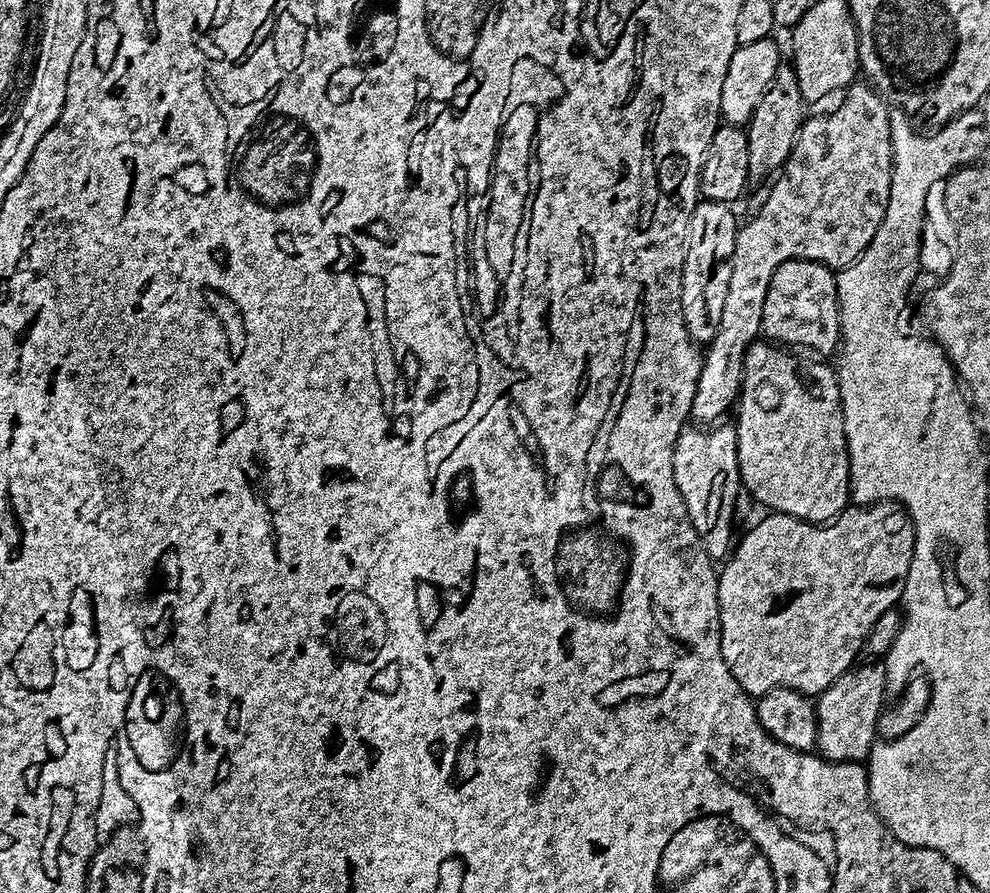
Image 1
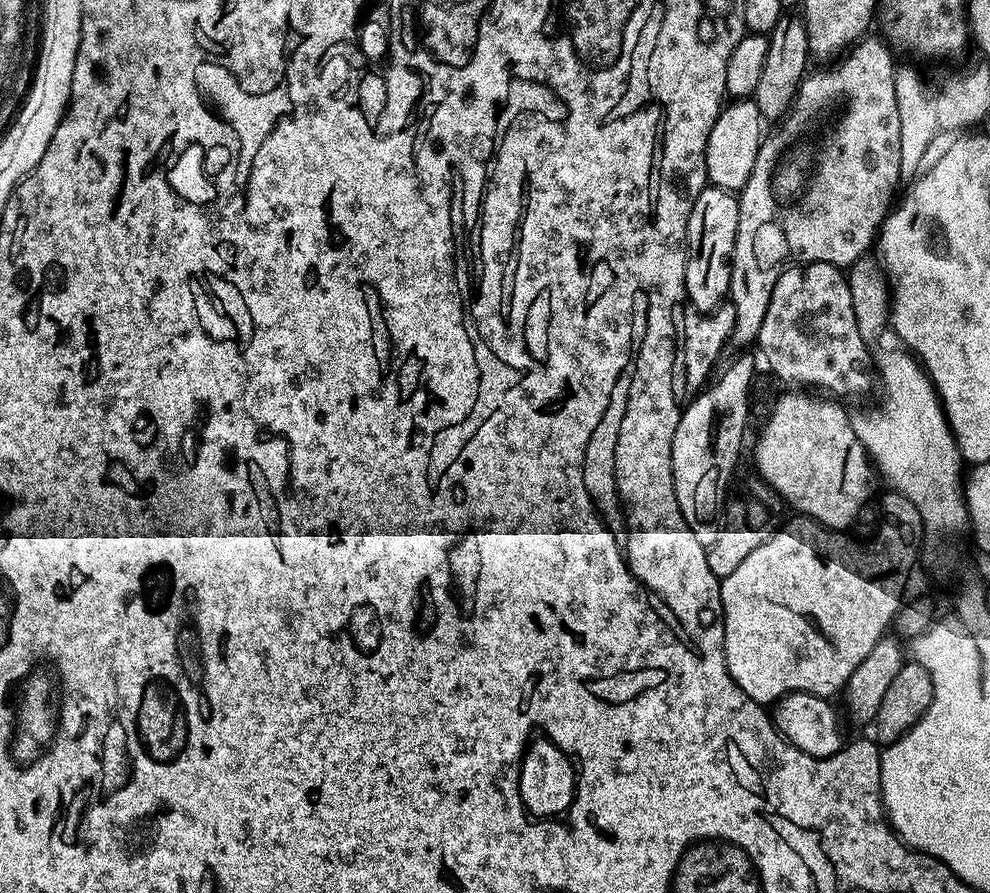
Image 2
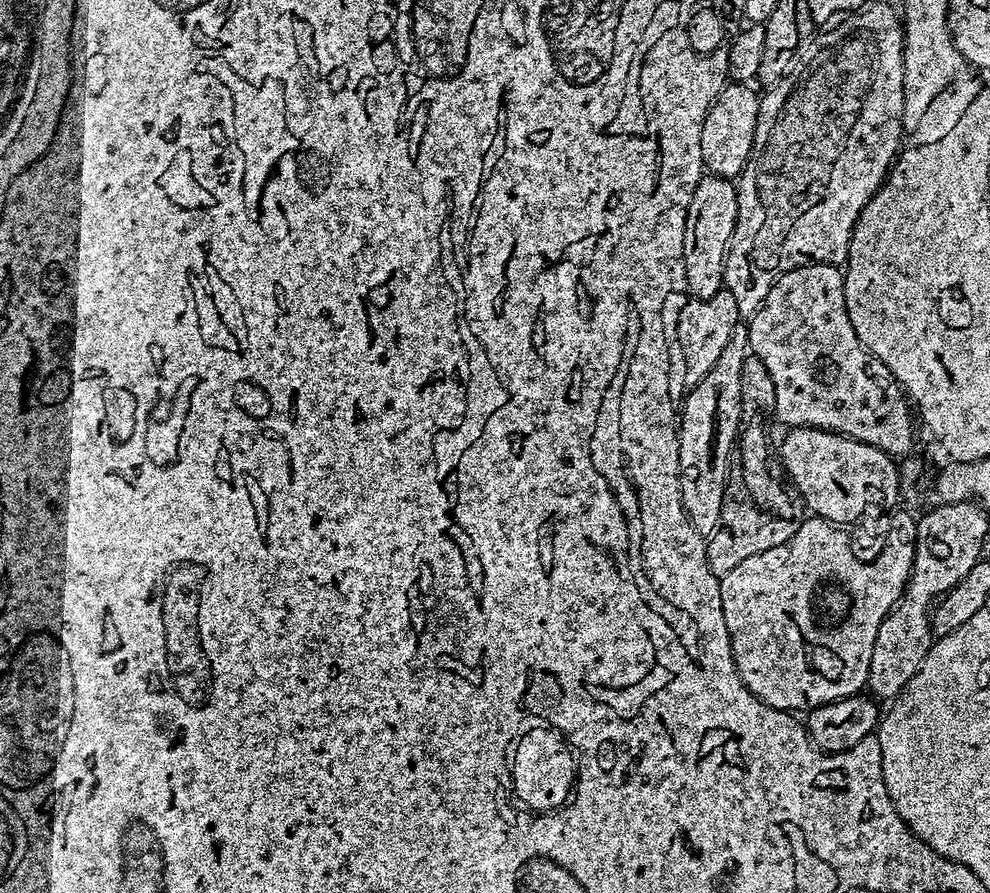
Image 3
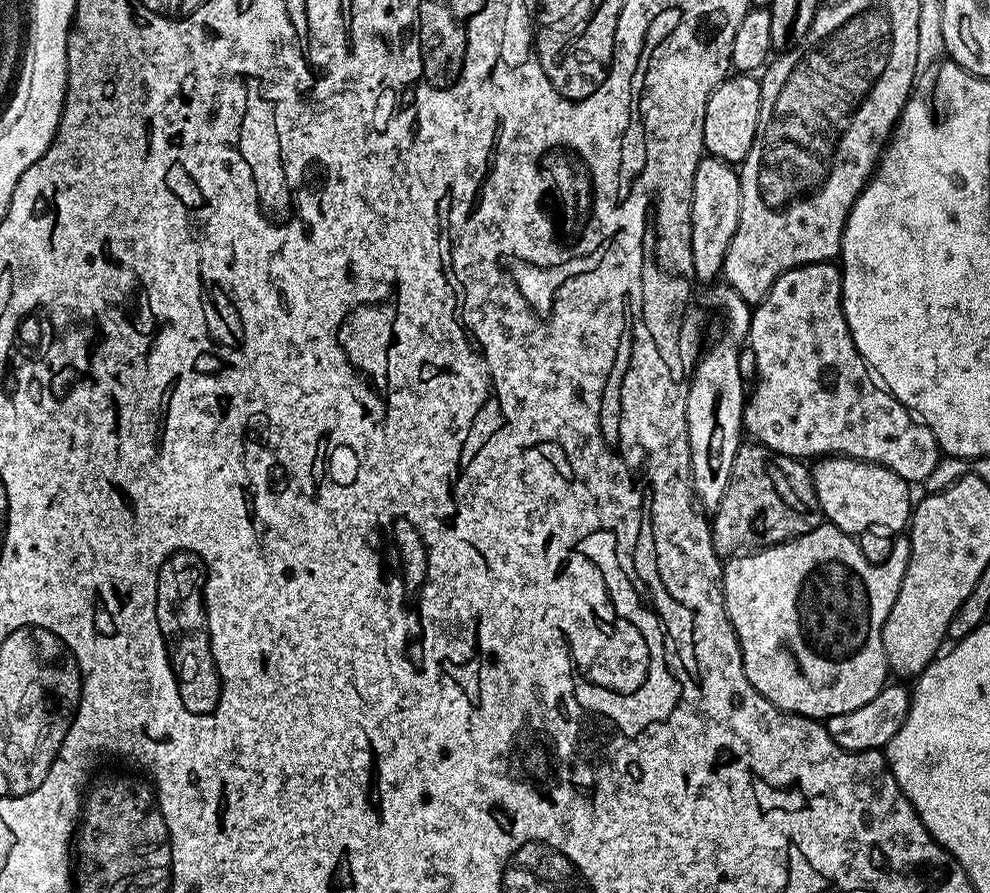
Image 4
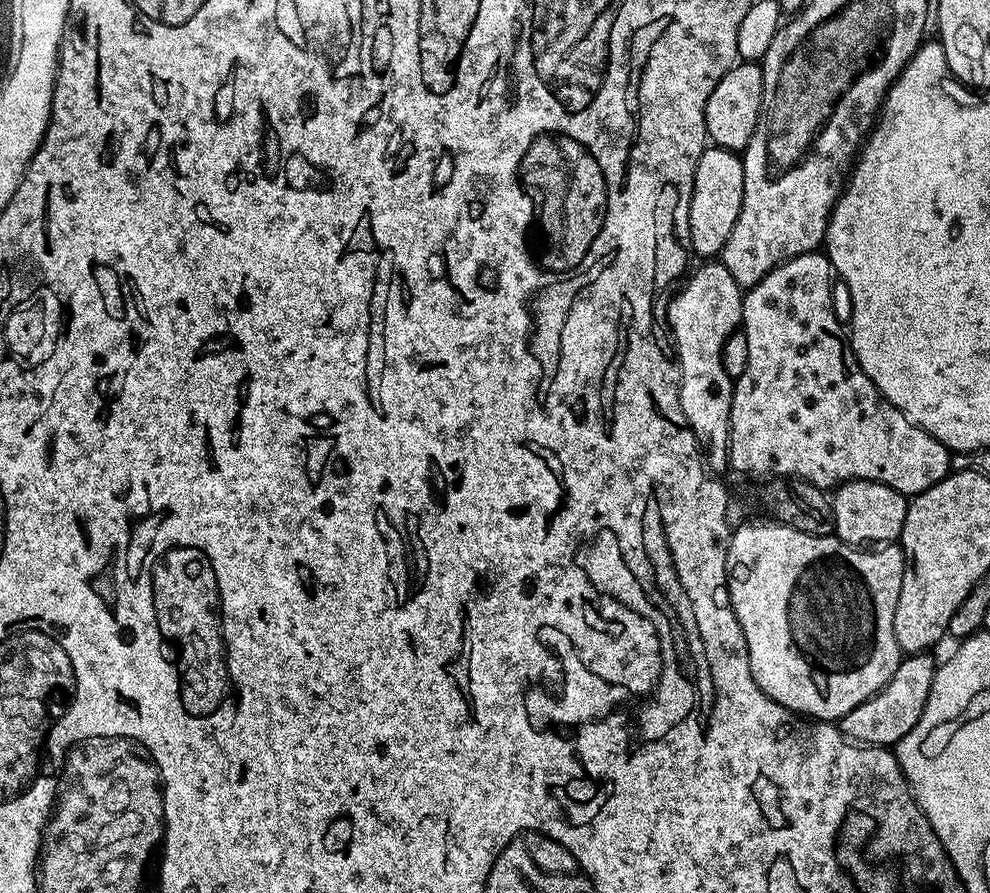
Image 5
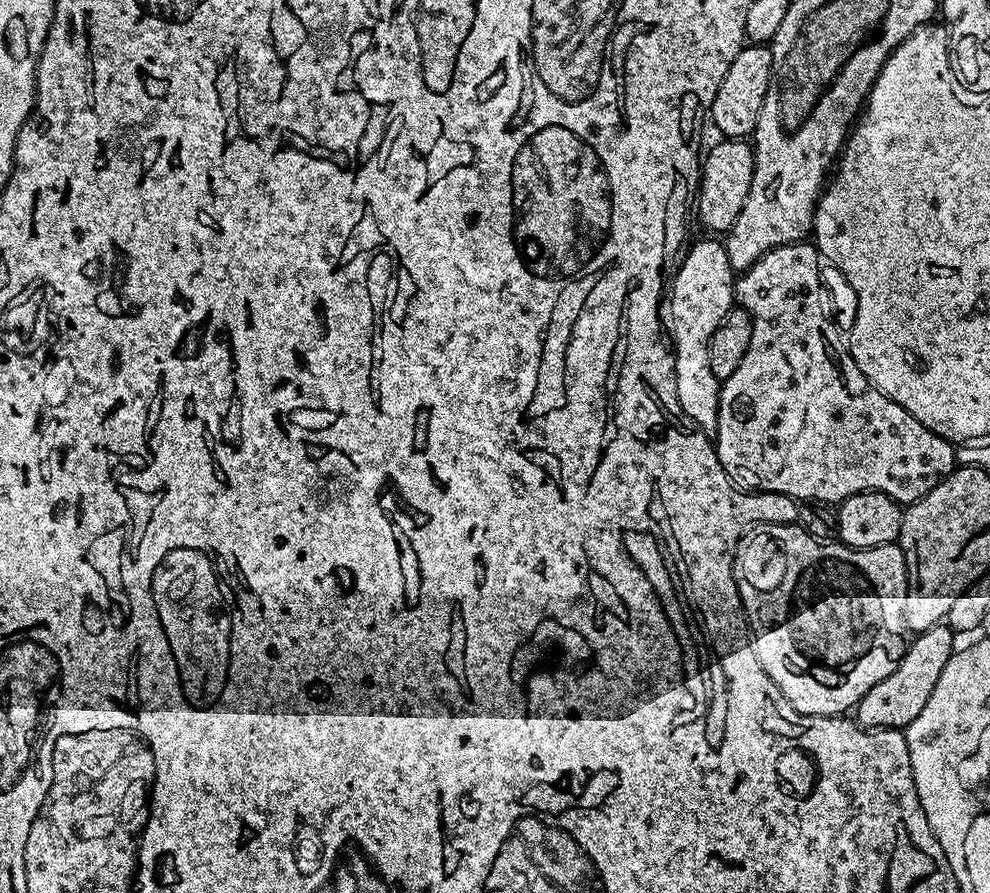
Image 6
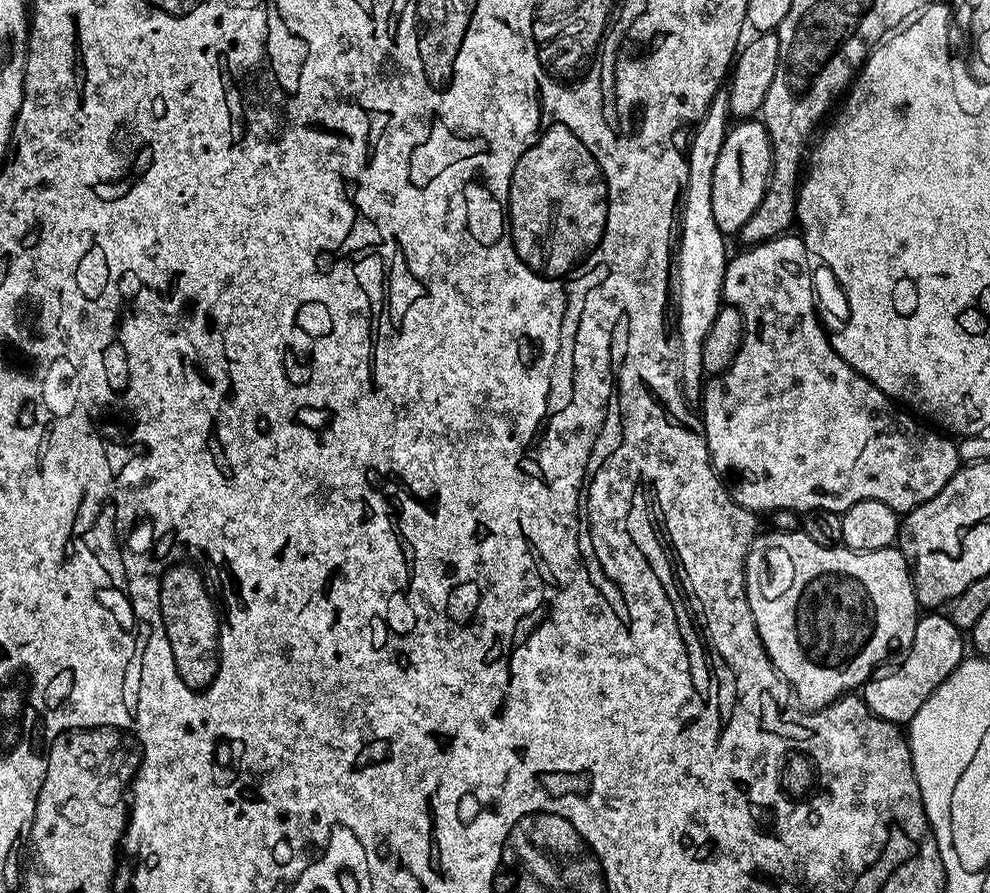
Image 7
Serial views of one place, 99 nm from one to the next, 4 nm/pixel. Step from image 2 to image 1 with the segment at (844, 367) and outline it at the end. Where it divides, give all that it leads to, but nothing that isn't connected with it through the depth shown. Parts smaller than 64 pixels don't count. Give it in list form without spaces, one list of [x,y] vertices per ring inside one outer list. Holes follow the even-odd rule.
[[[813,260],[782,262],[782,266],[778,266],[774,270],[773,277],[770,278],[769,289],[766,290],[764,317],[761,326],[763,335],[769,341],[781,346],[795,346],[797,349],[807,350],[813,354],[835,353],[841,343],[841,338],[840,303],[836,297],[836,276],[833,269]]]

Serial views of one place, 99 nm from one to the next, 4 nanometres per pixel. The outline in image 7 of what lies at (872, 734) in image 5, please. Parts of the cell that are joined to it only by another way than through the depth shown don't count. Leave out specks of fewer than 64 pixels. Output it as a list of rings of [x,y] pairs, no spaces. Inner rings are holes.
[[[924,614],[916,621],[912,645],[903,653],[897,668],[889,672],[881,671],[862,688],[862,699],[866,702],[869,712],[889,724],[907,725],[922,710],[922,702],[934,694],[942,682],[955,668],[961,667],[966,659],[965,633],[954,626],[952,619],[946,614]]]

